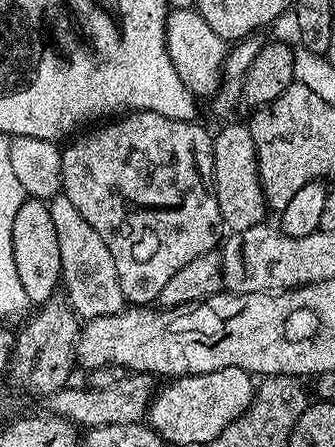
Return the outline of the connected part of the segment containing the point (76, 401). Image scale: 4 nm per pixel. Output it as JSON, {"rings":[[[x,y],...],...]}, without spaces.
{"rings":[[[133,372],[121,375],[116,384],[106,390],[94,390],[87,386],[72,387],[65,386],[52,393],[50,397],[51,415],[63,416],[64,419],[71,420],[81,429],[87,430],[110,426],[111,424],[135,424],[143,421],[148,415],[152,398],[158,391],[158,380],[150,372]]]}

